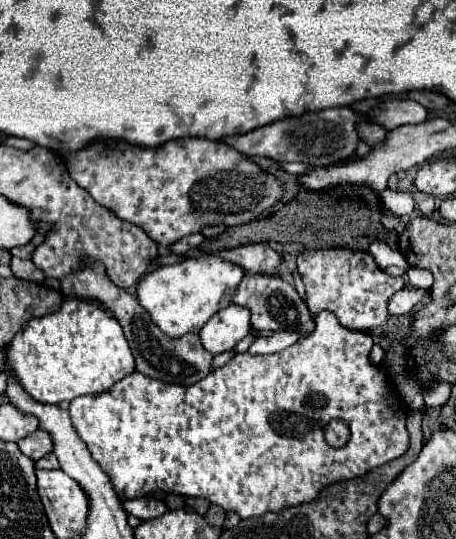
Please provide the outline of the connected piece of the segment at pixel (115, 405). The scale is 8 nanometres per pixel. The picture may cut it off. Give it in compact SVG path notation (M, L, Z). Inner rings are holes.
M322 310L316 316L314 334L282 352L268 356L236 354L200 384L188 388L132 372L104 394L74 398L68 412L74 430L108 474L118 498L144 498L162 490L206 498L226 512L234 510L240 518L254 518L268 514L268 510L312 502L324 486L364 476L408 450L406 408L396 406L398 396L388 372L370 360L372 346L370 334L344 330L332 312ZM334 418L350 428L350 438L340 448L330 446L324 438L324 430Z

